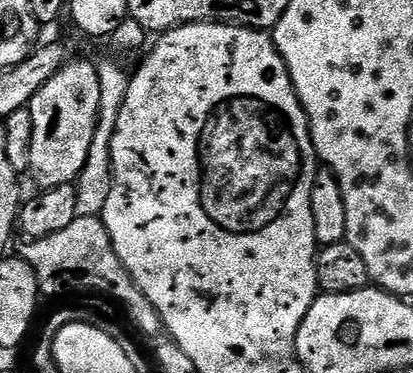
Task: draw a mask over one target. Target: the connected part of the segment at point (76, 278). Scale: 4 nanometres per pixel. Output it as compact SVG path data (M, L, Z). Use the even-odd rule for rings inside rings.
M78 216L71 224L67 224L67 228L63 228L63 232L34 238L24 244L26 246L19 250L20 257L35 272L37 289L42 295L61 294L64 290L98 290L101 294L110 294L115 301L125 305L130 320L137 325L138 335L146 334L147 337L156 339L156 334L162 333L159 312L134 284L127 268L123 268L111 244L111 236L100 217Z

